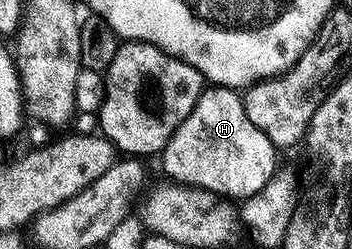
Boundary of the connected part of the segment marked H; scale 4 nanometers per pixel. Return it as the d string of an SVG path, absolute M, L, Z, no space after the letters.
M211 85L199 94L193 113L169 137L161 160L168 180L184 183L186 187L204 187L214 195L242 201L265 189L277 169L275 155L277 149L269 137L249 121L242 94L229 87Z

